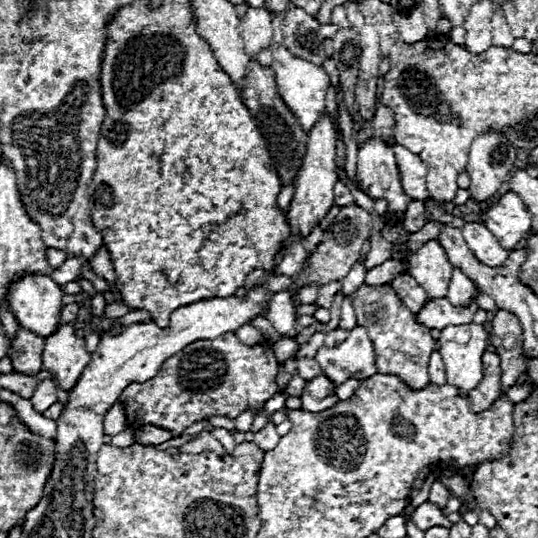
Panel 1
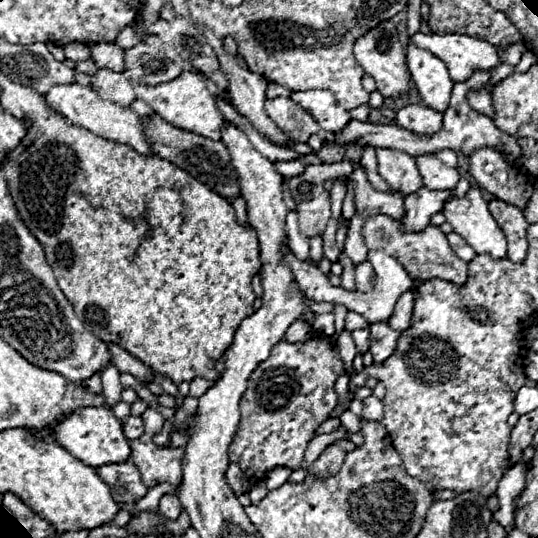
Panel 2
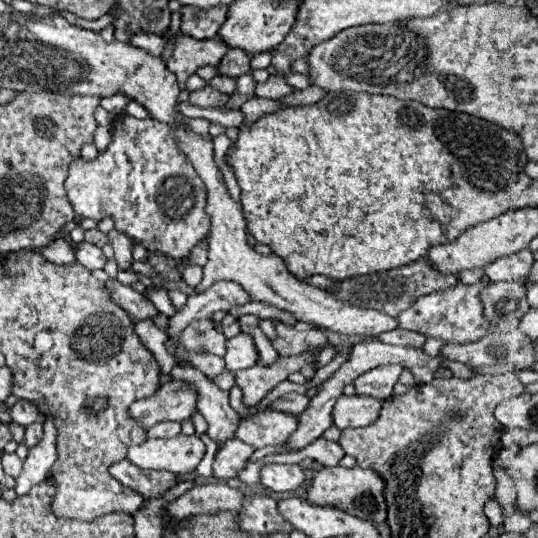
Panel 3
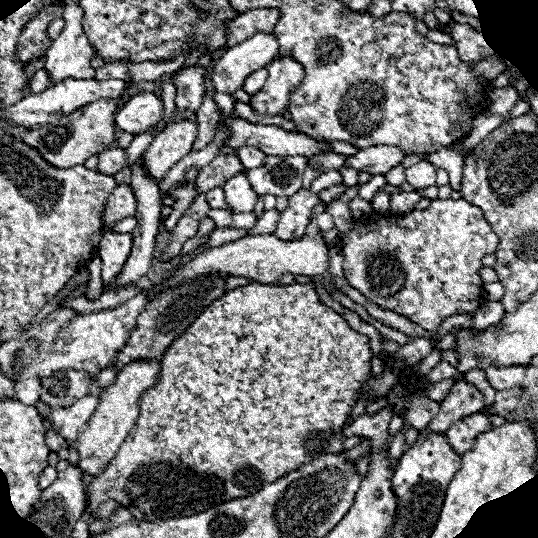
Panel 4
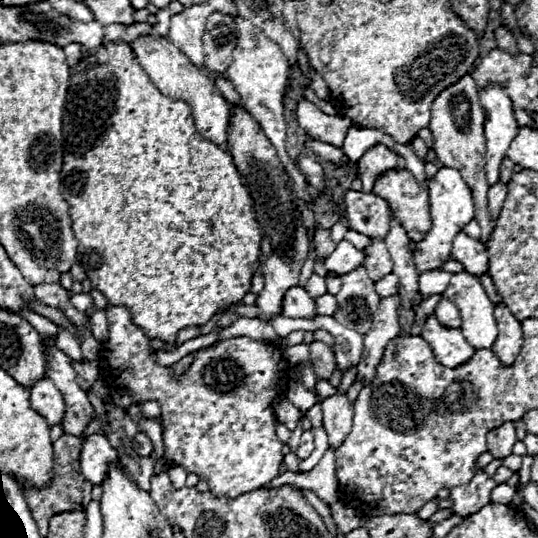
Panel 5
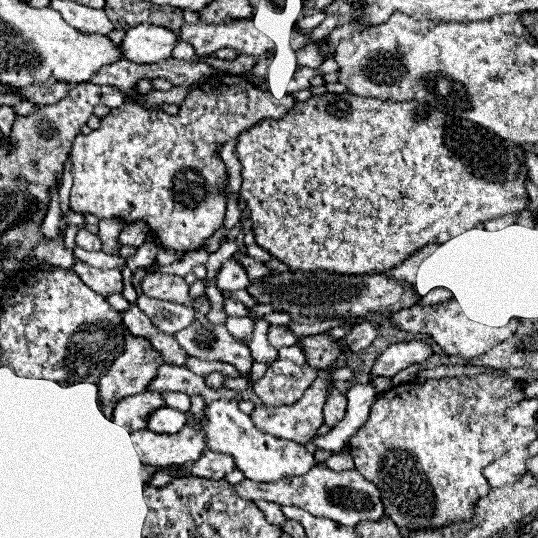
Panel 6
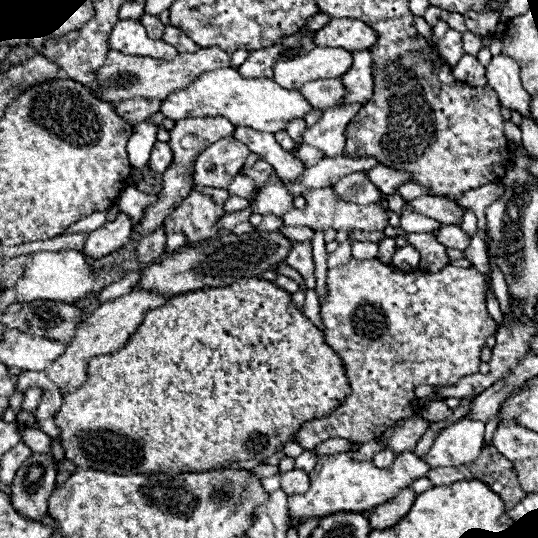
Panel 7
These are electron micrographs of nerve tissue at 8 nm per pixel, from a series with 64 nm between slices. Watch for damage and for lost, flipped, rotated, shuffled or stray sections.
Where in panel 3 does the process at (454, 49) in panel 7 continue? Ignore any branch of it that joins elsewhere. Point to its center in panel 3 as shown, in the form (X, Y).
(33, 434)

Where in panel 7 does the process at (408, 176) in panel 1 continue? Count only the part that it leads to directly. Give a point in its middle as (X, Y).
(160, 158)

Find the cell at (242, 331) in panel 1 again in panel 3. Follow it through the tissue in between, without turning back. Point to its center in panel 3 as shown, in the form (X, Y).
(199, 256)

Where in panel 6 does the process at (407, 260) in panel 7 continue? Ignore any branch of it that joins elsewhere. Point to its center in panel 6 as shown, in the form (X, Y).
(136, 234)

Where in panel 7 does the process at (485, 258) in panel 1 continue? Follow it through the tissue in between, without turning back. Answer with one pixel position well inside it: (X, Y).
(264, 104)

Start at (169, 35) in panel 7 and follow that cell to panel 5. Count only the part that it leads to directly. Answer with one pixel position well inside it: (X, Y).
(497, 191)

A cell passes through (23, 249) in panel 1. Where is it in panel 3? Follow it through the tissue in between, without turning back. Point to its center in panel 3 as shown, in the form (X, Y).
(342, 0)

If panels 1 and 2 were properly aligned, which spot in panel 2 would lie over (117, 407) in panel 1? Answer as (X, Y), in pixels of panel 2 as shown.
(234, 472)

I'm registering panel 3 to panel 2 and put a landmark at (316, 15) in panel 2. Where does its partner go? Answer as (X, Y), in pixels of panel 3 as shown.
(436, 466)

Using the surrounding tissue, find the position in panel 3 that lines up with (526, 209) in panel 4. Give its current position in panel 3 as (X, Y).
(28, 162)

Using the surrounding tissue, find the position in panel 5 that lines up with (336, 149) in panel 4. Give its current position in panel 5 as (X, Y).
(362, 370)

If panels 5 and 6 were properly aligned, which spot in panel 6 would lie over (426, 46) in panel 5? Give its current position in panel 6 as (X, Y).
(428, 491)

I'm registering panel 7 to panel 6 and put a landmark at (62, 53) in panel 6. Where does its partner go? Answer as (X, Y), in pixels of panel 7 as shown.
(536, 404)

